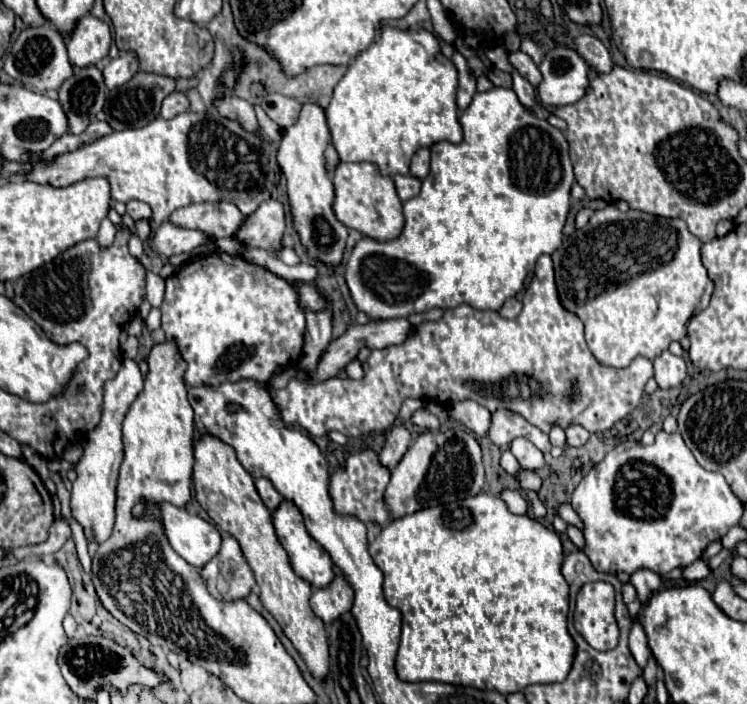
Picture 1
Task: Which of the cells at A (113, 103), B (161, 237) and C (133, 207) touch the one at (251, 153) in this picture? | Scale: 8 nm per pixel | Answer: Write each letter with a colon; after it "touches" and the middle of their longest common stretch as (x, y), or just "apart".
A: touches (137, 127)
B: touches (161, 223)
C: touches (143, 202)

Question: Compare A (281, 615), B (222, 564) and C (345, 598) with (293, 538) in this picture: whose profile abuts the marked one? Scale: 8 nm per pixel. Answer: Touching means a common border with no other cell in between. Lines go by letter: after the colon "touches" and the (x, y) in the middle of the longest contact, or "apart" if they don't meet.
A: touches (287, 553)
B: apart
C: touches (326, 584)

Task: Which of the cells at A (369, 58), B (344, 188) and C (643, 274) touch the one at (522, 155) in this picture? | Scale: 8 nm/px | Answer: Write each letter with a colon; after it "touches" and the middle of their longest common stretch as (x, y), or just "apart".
A: touches (449, 141)
B: touches (396, 236)
C: touches (559, 247)

